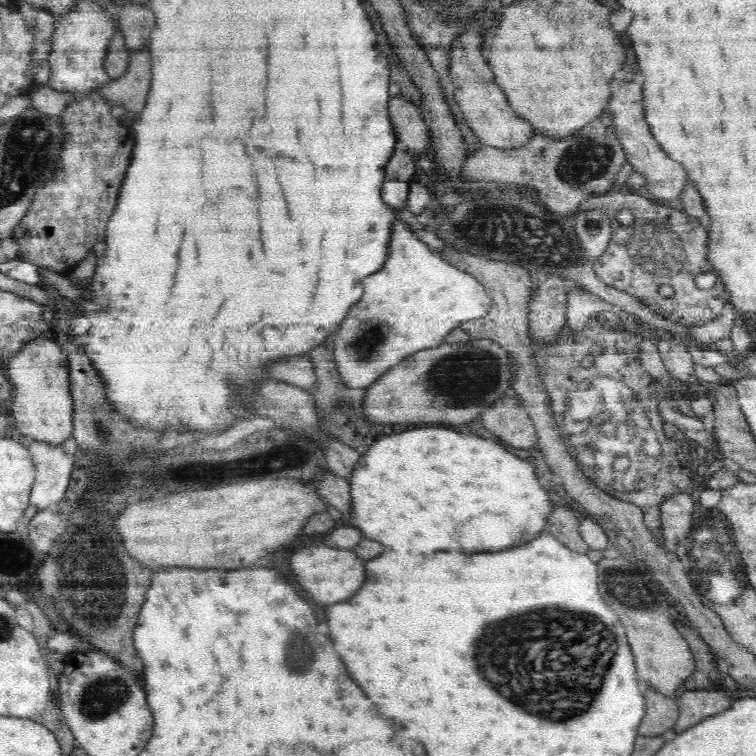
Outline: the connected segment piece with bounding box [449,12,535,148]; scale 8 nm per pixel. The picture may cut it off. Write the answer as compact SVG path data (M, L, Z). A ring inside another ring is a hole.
M480 12L480 14L470 15L474 20L468 26L468 32L455 38L451 44L451 53L449 54L450 68L449 77L454 100L458 108L463 113L464 122L473 130L474 137L479 140L483 146L492 146L494 148L522 148L528 144L528 140L534 136L534 128L528 126L528 122L520 120L516 113L508 106L506 95L495 83L493 72L486 64L487 57L480 52L482 42L484 42L484 32L482 28L492 26L492 17L494 12Z

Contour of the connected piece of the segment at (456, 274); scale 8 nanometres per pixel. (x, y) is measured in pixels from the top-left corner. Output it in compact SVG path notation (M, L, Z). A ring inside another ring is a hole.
M396 221L391 232L390 253L382 268L363 278L363 294L348 310L348 316L334 335L333 352L338 374L352 389L364 389L386 374L388 368L400 364L412 352L440 346L442 340L462 322L484 318L491 309L491 297L485 288L467 271L454 268L450 260L430 251L410 230L408 223Z

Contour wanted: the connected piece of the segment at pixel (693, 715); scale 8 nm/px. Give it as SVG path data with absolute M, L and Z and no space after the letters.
M708 689L686 691L676 698L679 717L673 730L681 733L683 730L703 722L705 718L724 712L732 703L733 701L728 698L728 693L724 696L722 692Z

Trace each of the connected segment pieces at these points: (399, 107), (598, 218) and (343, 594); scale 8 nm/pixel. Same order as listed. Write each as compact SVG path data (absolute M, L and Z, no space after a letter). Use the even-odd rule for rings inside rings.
M401 95L392 97L388 106L391 122L398 128L395 137L416 157L425 156L422 151L430 145L428 126L419 109Z
M591 209L576 212L572 222L584 257L588 261L601 257L611 238L609 218L600 210Z
M310 546L302 548L288 560L288 568L292 570L293 580L312 598L316 604L336 604L350 598L364 584L364 570L360 560L344 548L328 548L328 546Z

